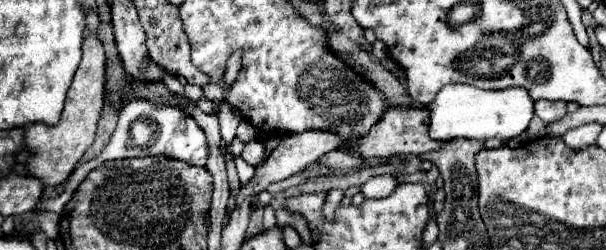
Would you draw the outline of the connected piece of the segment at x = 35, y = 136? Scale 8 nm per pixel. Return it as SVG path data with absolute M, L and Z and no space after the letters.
M87 34L83 38L83 60L67 92L59 124L47 126L35 122L25 128L25 144L33 152L33 158L29 158L27 162L27 170L31 176L37 176L45 186L57 186L59 182L63 182L73 172L73 166L79 162L83 152L91 146L105 98L105 68L107 58L101 40L97 38L97 34Z

